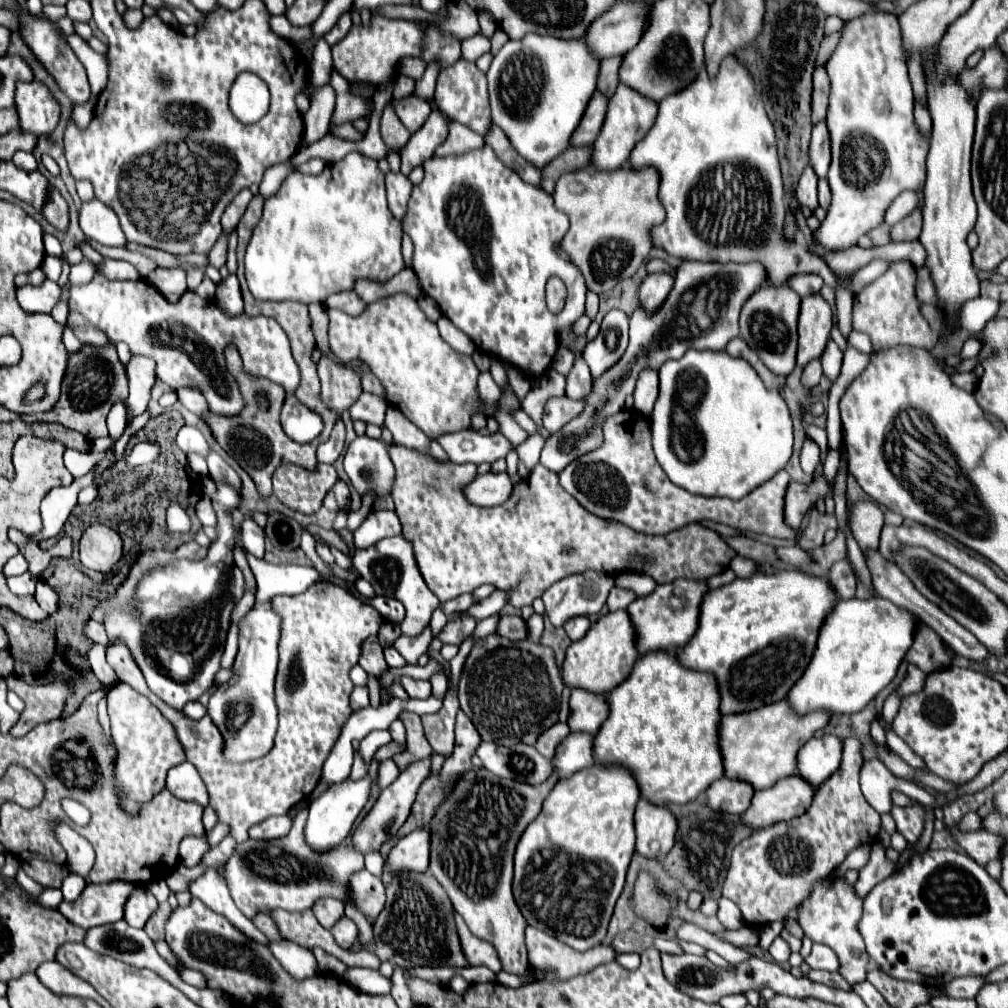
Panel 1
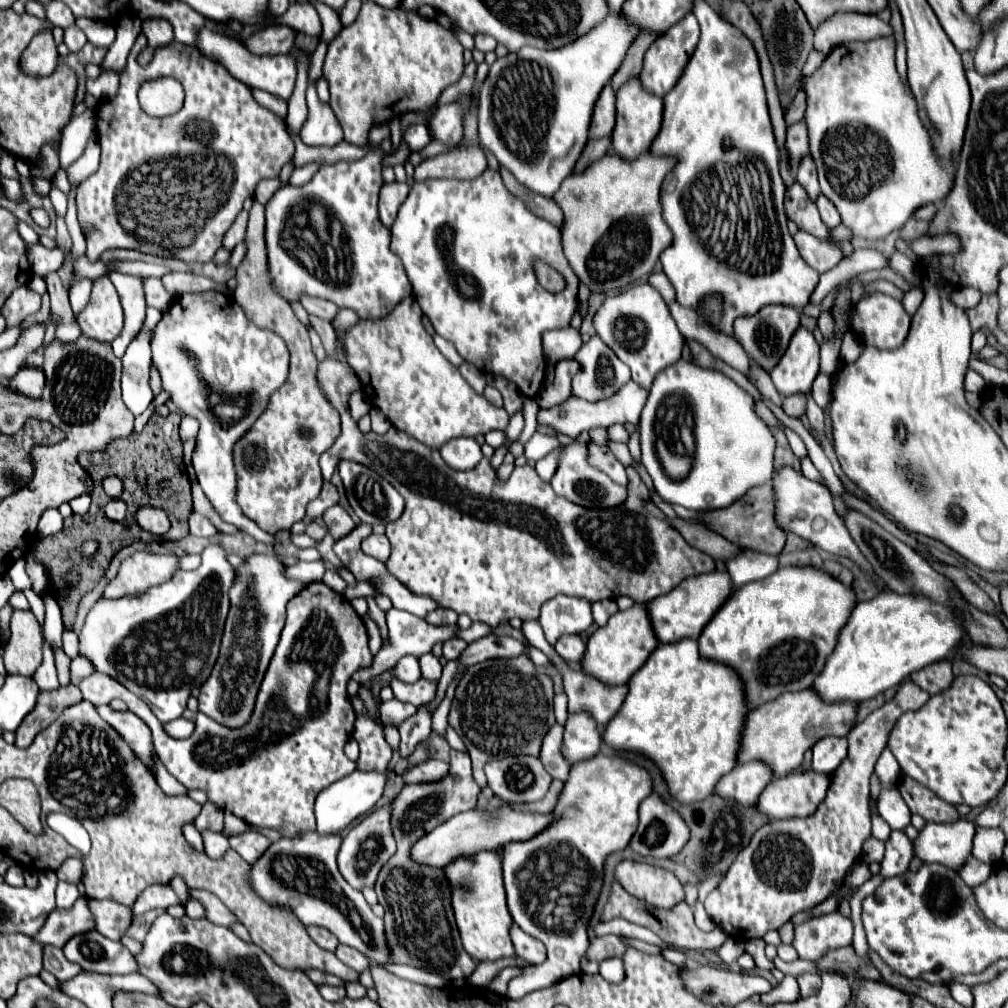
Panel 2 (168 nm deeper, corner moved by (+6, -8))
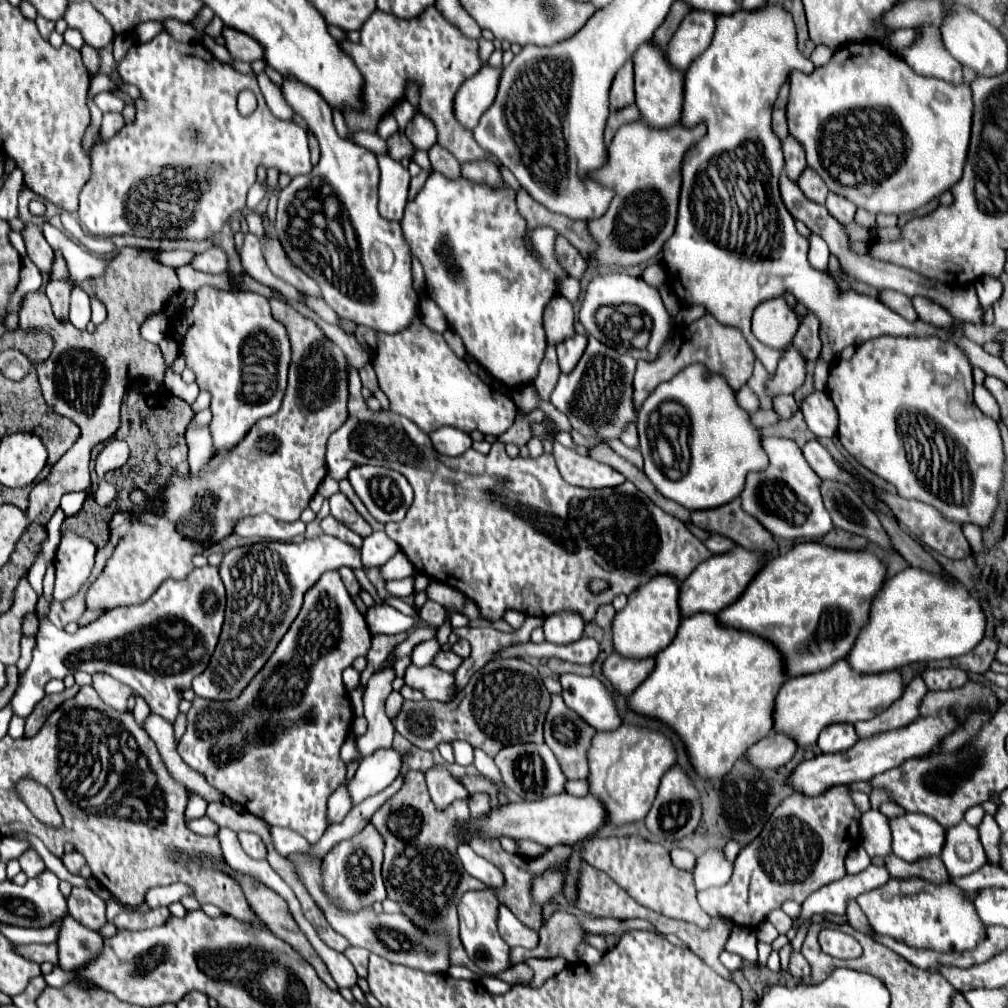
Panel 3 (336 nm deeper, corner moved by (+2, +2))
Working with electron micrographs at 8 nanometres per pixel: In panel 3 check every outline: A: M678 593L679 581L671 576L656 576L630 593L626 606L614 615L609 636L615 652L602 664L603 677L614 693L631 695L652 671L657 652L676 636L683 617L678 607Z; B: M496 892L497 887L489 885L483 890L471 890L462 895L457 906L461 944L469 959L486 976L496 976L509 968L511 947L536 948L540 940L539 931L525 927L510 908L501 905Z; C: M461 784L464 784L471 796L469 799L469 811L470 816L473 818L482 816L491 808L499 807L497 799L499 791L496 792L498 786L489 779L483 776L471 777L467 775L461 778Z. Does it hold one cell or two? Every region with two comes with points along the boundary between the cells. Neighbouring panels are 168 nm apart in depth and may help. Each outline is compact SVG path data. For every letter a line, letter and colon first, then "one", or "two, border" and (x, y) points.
A: two, border (614, 652), (628, 658), (644, 659), (653, 657)
B: two, border (500, 904), (496, 927), (499, 935), (511, 946)
C: two, border (470, 795), (476, 792), (484, 792), (490, 800), (491, 807)

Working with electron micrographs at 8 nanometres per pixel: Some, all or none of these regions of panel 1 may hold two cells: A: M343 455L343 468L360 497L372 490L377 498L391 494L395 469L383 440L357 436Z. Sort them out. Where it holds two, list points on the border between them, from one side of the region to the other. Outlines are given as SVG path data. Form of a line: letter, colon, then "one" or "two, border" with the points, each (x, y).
A: one

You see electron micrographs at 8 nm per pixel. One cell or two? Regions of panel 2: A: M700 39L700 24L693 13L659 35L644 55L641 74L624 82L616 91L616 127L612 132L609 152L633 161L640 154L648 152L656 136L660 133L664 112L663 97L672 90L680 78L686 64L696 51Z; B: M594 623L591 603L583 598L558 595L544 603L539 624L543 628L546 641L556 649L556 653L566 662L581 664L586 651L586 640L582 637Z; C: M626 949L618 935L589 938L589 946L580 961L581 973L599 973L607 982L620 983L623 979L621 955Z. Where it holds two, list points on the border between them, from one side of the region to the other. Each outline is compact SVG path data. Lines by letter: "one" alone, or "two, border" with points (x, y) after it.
A: two, border (639, 76), (638, 79), (649, 91), (662, 97)
B: two, border (581, 636), (579, 634), (564, 634), (552, 646)
C: two, border (620, 958), (614, 956), (604, 959), (598, 965), (598, 972)

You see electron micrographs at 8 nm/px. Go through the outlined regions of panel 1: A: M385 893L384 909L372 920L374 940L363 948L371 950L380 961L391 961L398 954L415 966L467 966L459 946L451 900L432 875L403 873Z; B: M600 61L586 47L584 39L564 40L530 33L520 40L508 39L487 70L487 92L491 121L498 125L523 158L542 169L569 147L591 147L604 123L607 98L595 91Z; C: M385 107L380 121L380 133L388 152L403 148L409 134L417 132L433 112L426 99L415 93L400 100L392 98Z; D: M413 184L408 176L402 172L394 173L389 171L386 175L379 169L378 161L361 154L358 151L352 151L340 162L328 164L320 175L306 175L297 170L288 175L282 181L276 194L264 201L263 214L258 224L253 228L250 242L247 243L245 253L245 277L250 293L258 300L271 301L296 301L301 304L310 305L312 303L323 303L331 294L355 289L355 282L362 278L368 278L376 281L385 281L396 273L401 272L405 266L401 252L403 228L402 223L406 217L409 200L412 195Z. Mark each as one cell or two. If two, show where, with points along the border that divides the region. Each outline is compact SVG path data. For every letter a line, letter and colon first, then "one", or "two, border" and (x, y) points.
A: one
B: two, border (594, 90), (586, 102), (586, 107), (578, 120), (577, 126), (569, 137), (569, 146)
C: two, border (388, 104), (398, 119), (408, 134)
D: two, border (385, 175), (386, 203), (389, 211), (401, 223)

